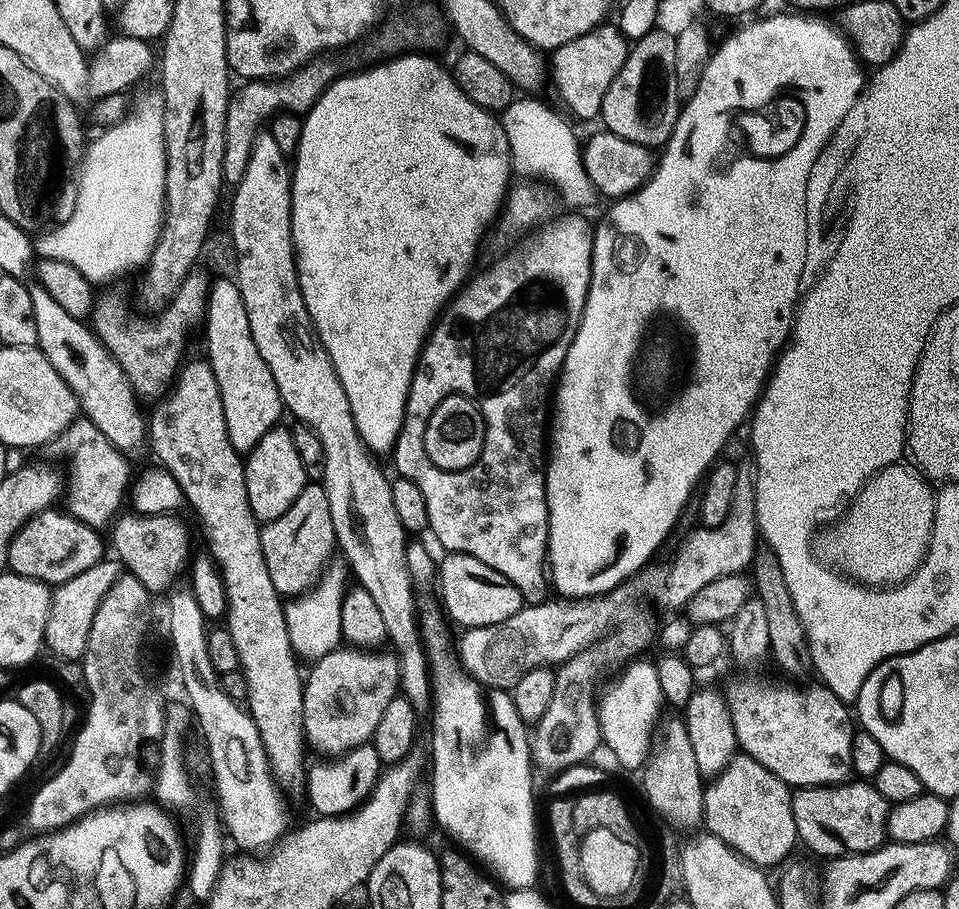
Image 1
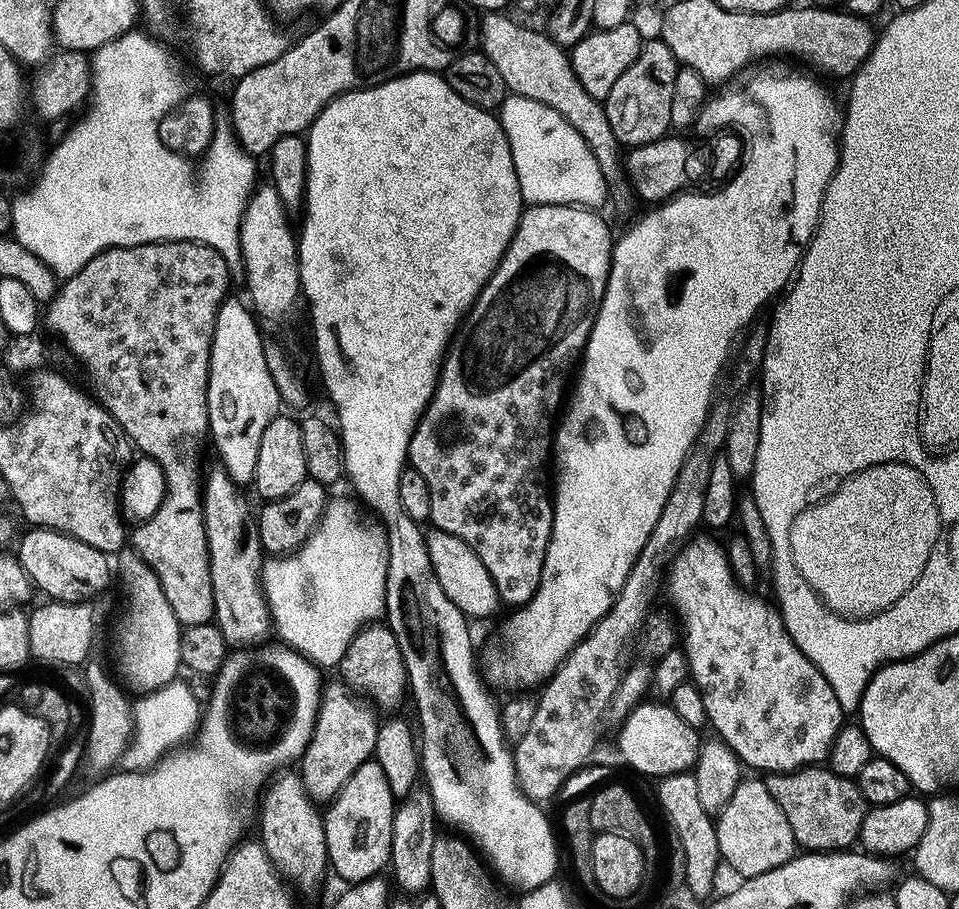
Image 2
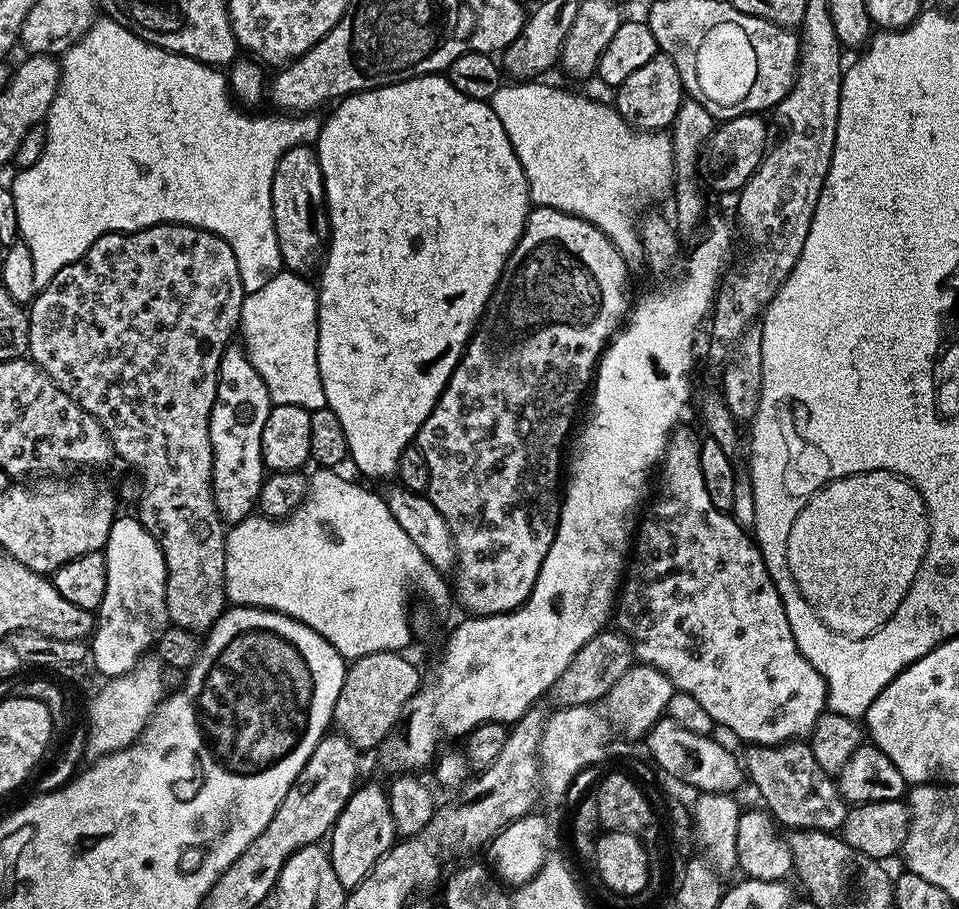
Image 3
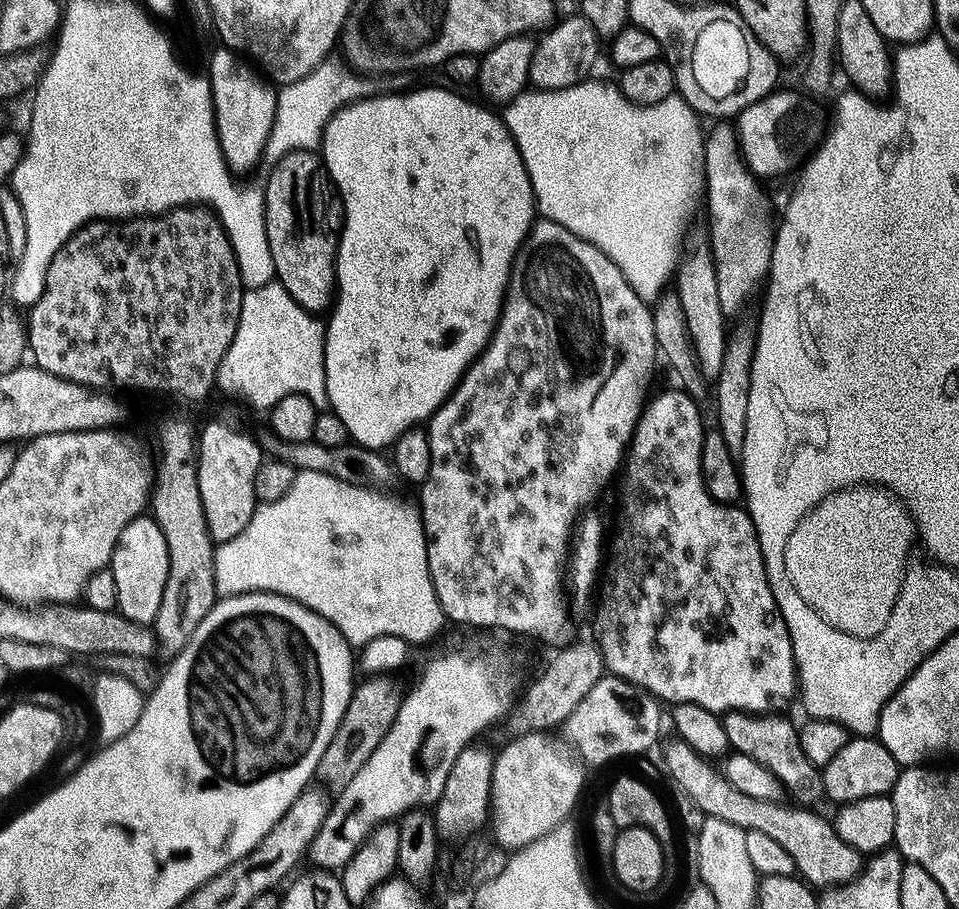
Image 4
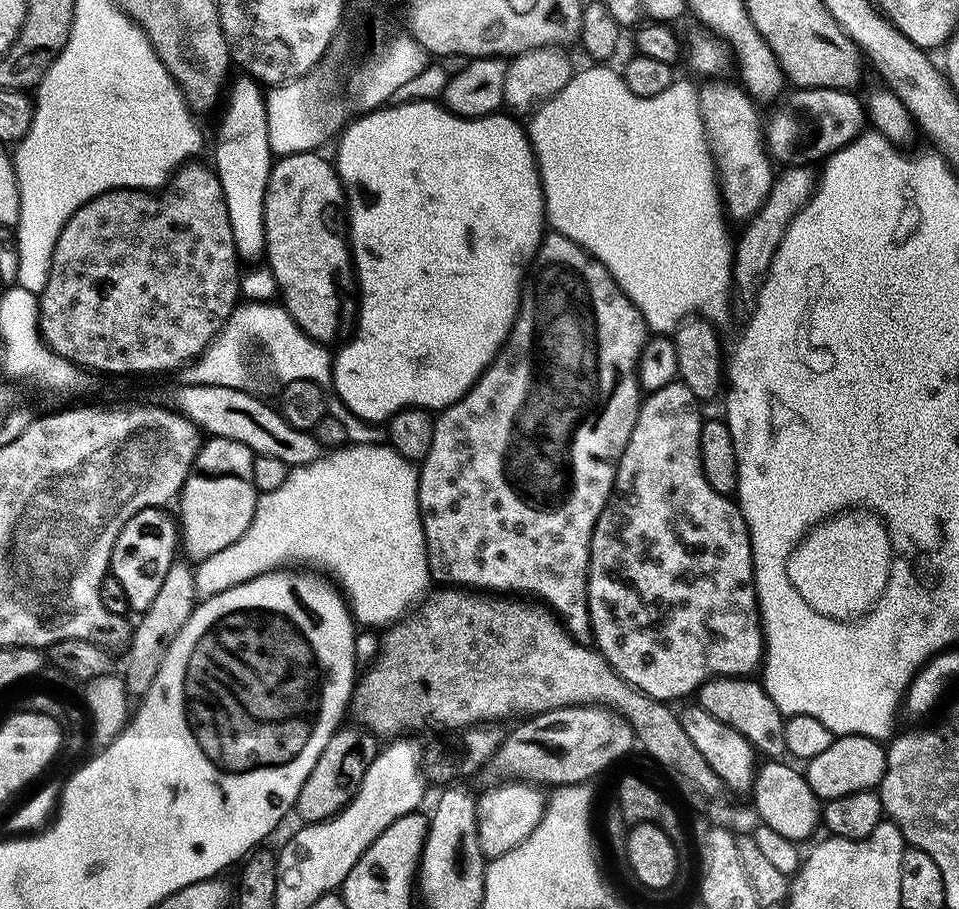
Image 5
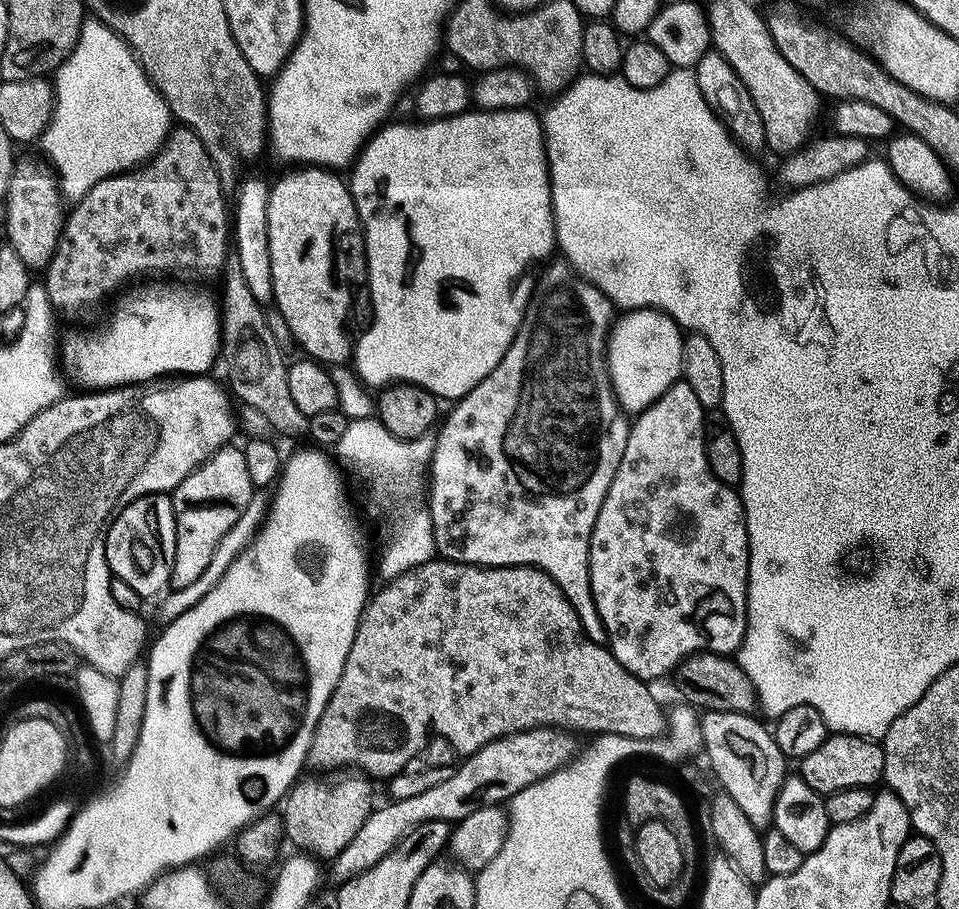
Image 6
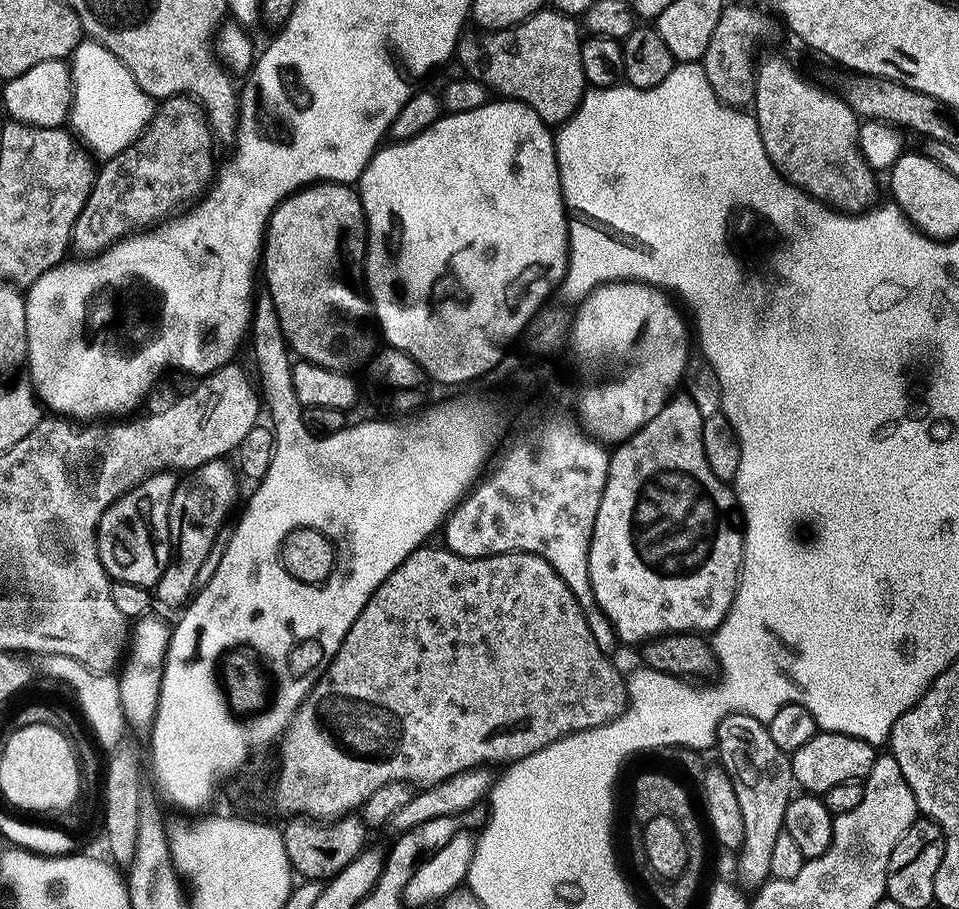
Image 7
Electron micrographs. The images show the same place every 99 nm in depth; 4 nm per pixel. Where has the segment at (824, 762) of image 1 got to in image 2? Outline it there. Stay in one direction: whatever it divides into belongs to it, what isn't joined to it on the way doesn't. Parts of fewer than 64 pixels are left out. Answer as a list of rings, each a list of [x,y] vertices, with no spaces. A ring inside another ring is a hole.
[[[693,535],[673,557],[666,572],[666,590],[668,586],[668,596],[680,611],[678,624],[682,629],[688,675],[702,694],[710,728],[734,750],[741,765],[748,767],[749,764],[764,772],[760,774],[796,772],[827,761],[834,738],[846,720],[845,710],[830,682],[792,641],[779,611],[771,603],[768,605],[744,593],[747,591],[732,572],[725,545],[700,535]]]

